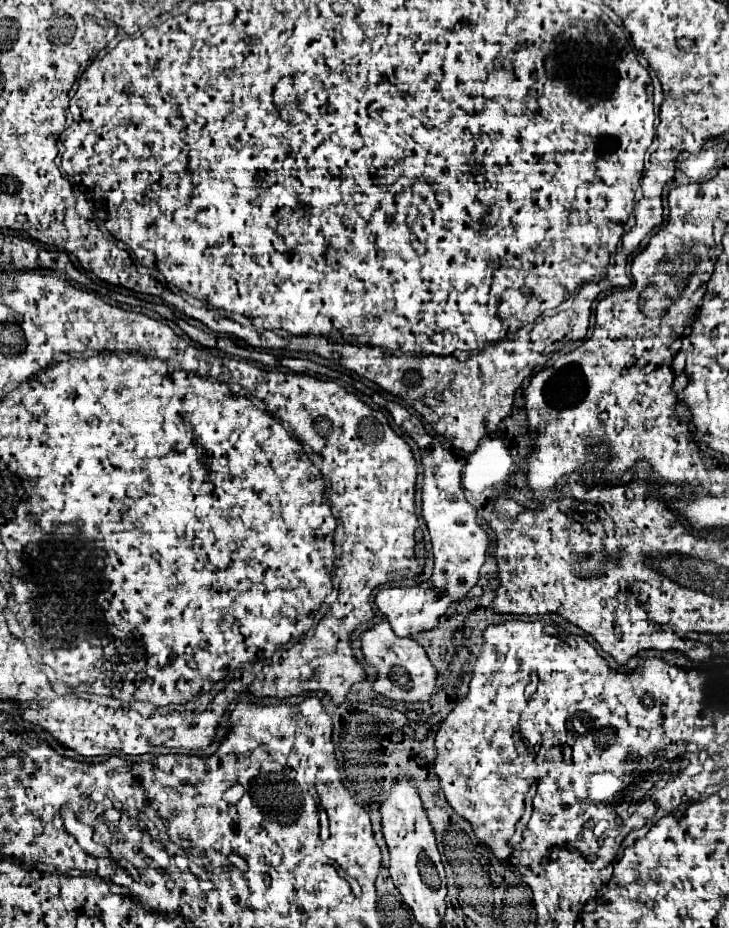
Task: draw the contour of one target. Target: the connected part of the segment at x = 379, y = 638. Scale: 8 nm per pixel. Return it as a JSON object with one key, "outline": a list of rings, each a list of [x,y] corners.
{"outline":[[[388,620],[368,628],[360,636],[360,650],[364,654],[364,660],[368,666],[376,670],[376,682],[374,692],[390,698],[390,700],[402,700],[402,702],[422,702],[428,700],[432,692],[436,692],[434,678],[438,676],[434,666],[430,664],[424,648],[412,640],[412,638],[400,638],[390,628]]]}

